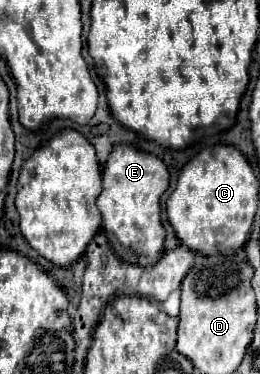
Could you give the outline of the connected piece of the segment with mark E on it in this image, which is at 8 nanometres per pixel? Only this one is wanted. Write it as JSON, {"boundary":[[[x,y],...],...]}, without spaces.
{"boundary":[[[127,143],[113,145],[113,151],[103,167],[103,191],[97,197],[97,207],[103,215],[107,239],[123,261],[149,267],[163,253],[165,229],[159,217],[159,199],[167,187],[169,171],[159,157],[139,151]]]}

